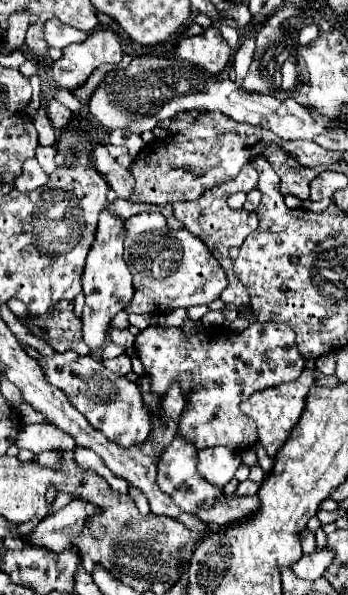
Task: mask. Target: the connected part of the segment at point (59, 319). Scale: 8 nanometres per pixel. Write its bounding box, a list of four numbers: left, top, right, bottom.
[18,300,88,356]

